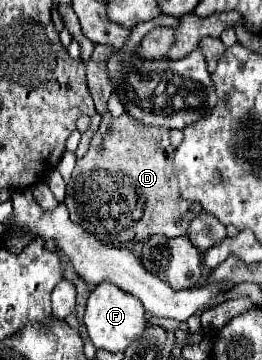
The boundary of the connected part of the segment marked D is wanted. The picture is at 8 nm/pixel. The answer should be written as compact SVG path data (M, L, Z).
M126 112L118 118L104 114L98 136L94 134L86 156L76 162L68 184L66 206L70 220L84 230L92 228L90 234L102 242L122 248L130 248L130 242L144 242L152 234L184 236L202 206L180 196L172 160L174 148L170 146L168 128L140 124Z

